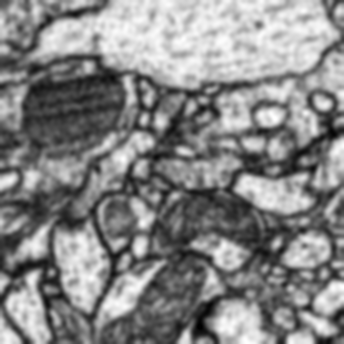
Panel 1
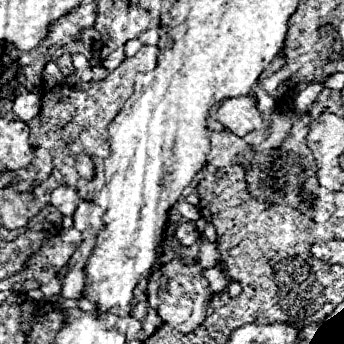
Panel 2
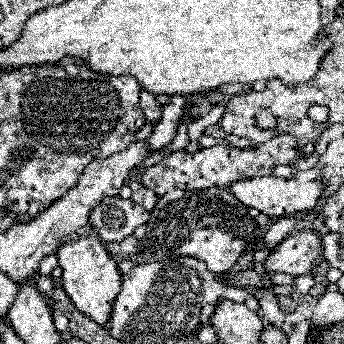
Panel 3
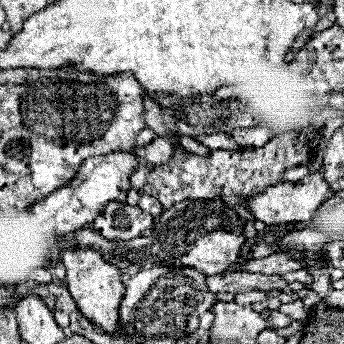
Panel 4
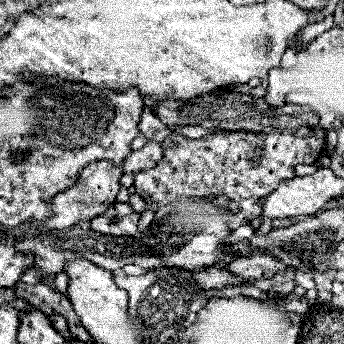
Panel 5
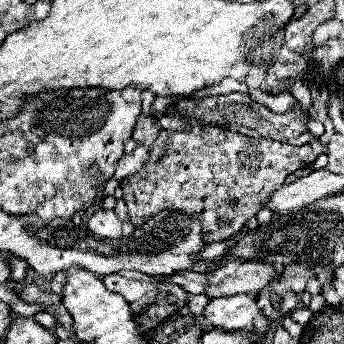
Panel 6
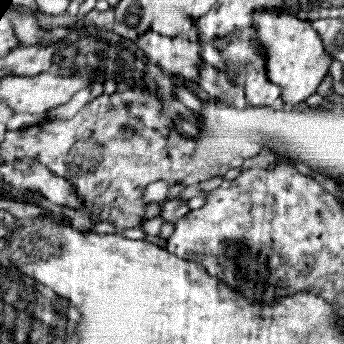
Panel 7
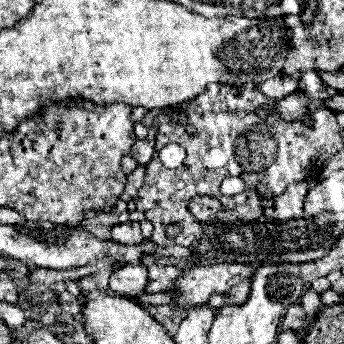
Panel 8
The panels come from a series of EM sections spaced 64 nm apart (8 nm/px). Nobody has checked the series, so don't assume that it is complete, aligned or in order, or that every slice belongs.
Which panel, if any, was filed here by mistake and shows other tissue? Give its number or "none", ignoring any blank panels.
2

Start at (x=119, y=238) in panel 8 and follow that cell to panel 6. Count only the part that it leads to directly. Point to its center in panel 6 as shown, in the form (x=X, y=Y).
(x=103, y=223)

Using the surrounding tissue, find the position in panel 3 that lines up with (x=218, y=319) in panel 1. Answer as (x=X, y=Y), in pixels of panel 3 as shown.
(x=222, y=320)

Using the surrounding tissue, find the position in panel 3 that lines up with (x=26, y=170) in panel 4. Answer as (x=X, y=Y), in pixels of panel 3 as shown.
(x=29, y=178)

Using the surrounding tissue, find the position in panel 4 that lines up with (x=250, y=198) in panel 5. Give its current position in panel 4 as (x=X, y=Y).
(x=250, y=205)

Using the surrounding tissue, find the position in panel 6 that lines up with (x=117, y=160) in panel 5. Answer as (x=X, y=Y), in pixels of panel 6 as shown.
(x=112, y=157)

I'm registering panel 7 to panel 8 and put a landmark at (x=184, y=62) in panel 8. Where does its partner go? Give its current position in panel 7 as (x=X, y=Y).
(x=107, y=266)

